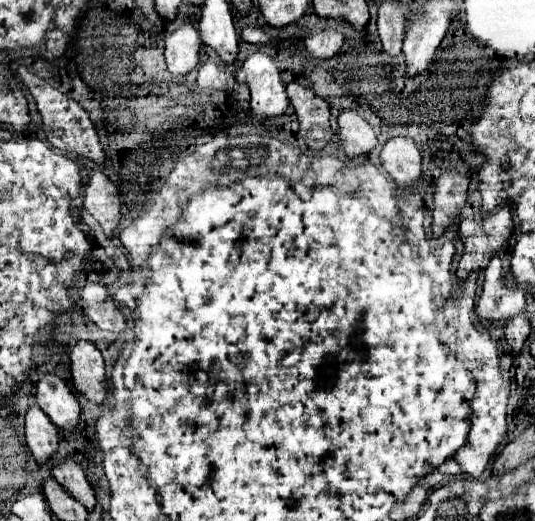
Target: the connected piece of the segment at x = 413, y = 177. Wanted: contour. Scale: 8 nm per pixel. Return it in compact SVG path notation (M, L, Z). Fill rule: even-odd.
M389 138L381 150L381 164L399 186L411 186L421 180L421 150L413 138Z

